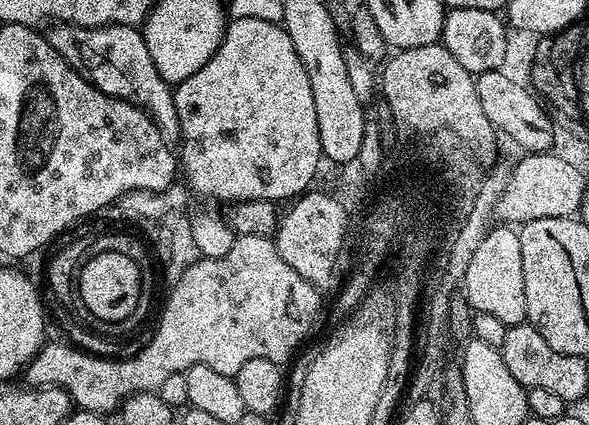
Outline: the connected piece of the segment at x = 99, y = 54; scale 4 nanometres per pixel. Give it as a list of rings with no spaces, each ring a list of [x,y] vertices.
[[[53,23],[48,29],[44,34],[47,43],[78,75],[86,77],[99,91],[145,110],[166,141],[173,143],[180,138],[181,124],[175,111],[173,89],[163,79],[163,75],[155,71],[155,63],[147,52],[145,35],[140,28],[131,25],[100,25],[88,29],[82,25]]]

